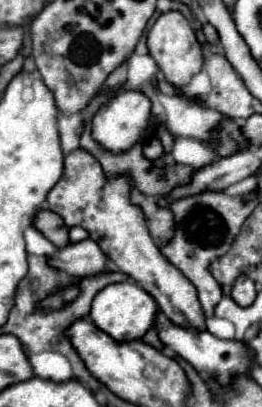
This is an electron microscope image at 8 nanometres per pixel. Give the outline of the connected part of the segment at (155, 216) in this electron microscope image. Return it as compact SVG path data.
M131 188L131 204L139 206L145 212L147 228L155 242L161 246L161 242L169 240L169 234L173 234L173 214L169 214L167 206L161 206L157 202L149 202L145 194L141 194L137 188Z

